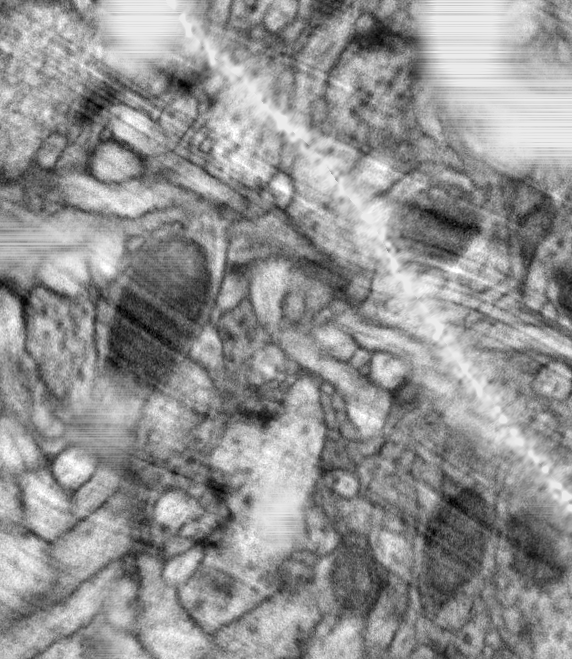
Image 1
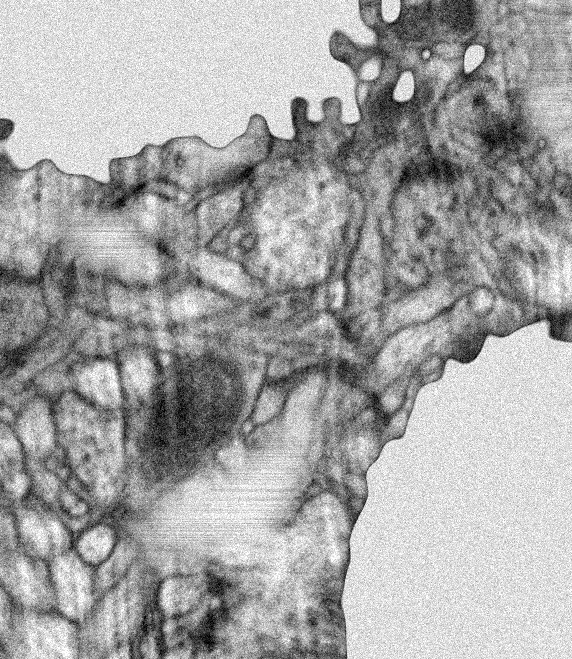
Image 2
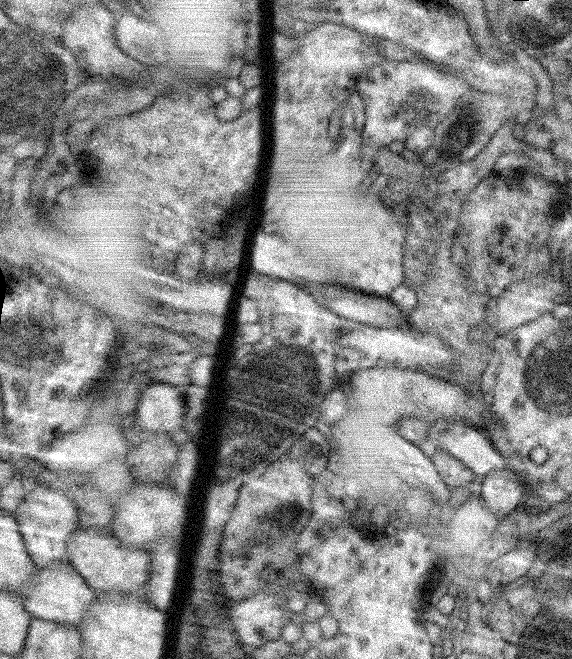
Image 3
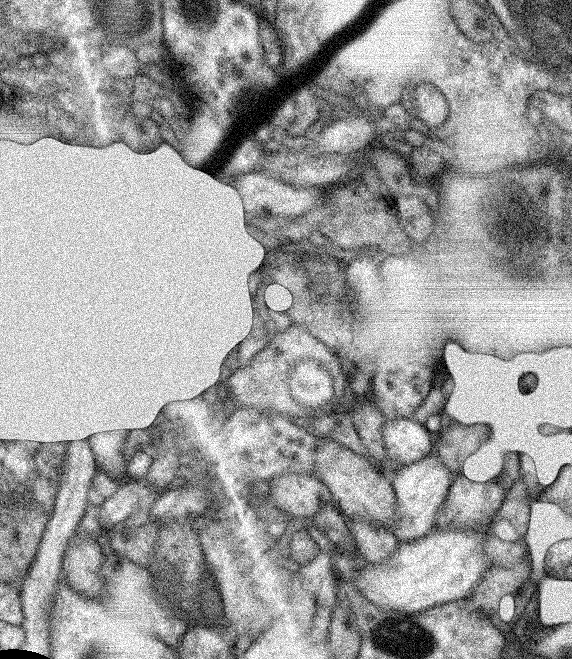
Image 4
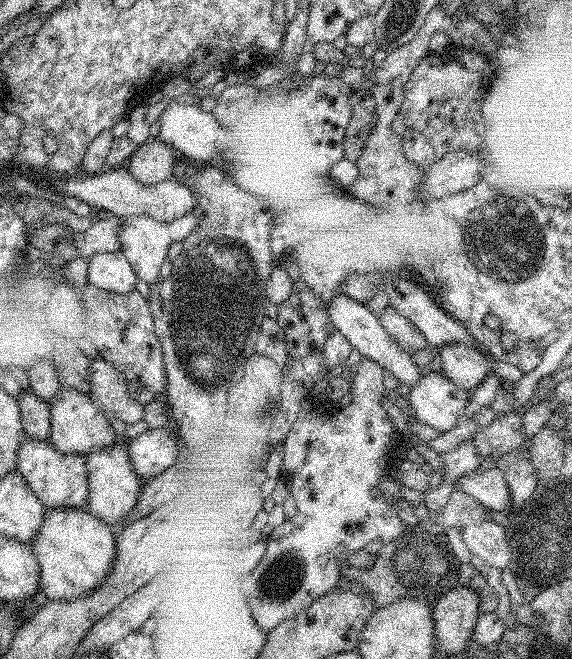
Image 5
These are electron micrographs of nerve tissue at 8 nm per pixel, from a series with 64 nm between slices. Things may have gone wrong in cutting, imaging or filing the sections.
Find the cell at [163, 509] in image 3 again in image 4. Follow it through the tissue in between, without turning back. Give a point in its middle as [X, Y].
[460, 450]

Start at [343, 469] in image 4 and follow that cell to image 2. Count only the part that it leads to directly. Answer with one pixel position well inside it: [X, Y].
[120, 614]

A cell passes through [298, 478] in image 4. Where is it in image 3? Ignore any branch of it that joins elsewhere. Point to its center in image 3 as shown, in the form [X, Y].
[257, 618]

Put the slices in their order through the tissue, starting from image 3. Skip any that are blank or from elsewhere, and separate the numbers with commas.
3, 5, 1, 2, 4

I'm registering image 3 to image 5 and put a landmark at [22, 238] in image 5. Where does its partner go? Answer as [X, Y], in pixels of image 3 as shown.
[113, 342]

